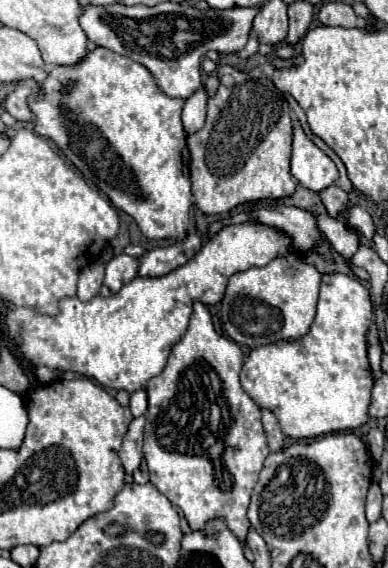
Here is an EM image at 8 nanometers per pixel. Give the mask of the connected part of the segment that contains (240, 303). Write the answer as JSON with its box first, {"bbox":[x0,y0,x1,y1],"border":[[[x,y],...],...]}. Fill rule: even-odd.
{"bbox":[220,250,322,348],"border":[[[294,250],[270,260],[266,266],[232,274],[220,308],[224,330],[232,340],[248,348],[272,344],[280,338],[292,340],[304,336],[314,322],[320,278],[322,274]]]}

